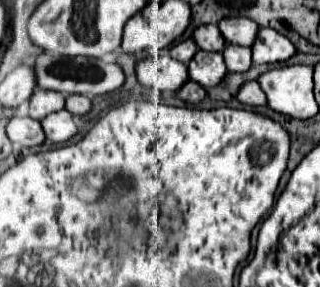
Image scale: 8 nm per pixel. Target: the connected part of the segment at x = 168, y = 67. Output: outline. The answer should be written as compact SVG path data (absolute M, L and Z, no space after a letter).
M160 53L158 57L146 57L136 63L138 81L152 87L156 93L174 93L182 81L188 81L188 67L180 61L168 57L168 53Z

